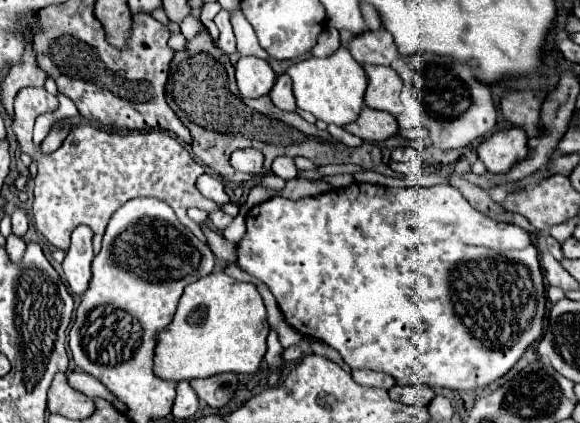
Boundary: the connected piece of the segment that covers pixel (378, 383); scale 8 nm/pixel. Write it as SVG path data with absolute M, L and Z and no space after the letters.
M357 369L351 375L353 375L353 379L359 385L381 387L381 389L391 389L395 385L395 379L391 375L385 375L385 373L379 373L379 371L371 371L371 369Z

